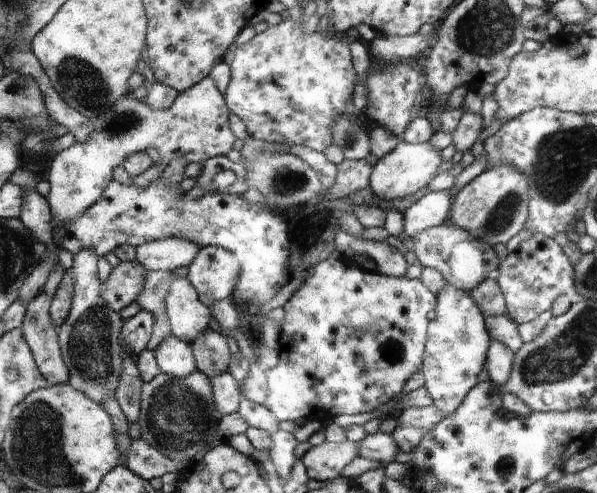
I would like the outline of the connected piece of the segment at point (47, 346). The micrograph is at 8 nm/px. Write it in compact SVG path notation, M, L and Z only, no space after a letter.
M56 266L53 272L48 276L42 291L34 296L27 304L25 316L21 324L24 339L33 353L35 364L38 366L40 373L51 384L68 384L70 377L67 365L64 363L61 347L59 346L59 332L55 323L52 321L49 307L51 306L56 288L63 278L65 272L63 266Z

